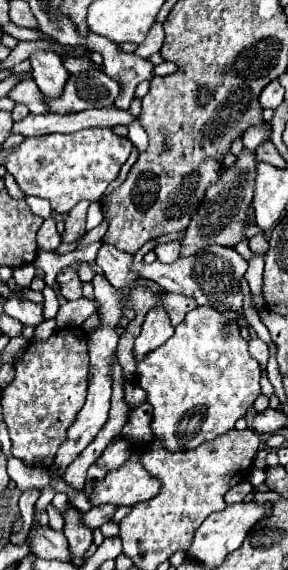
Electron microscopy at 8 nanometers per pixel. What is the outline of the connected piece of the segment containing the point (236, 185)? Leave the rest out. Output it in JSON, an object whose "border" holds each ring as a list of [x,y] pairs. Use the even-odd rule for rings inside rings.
{"border":[[[243,149],[243,153],[237,157],[235,165],[231,169],[225,169],[221,179],[211,185],[205,193],[205,199],[199,207],[199,211],[195,211],[195,215],[191,217],[191,223],[187,227],[187,235],[181,241],[183,249],[181,255],[193,255],[199,249],[207,247],[207,245],[225,245],[225,247],[235,247],[241,239],[243,239],[243,223],[245,219],[245,211],[247,205],[253,199],[253,187],[255,187],[255,151],[247,151]]]}

